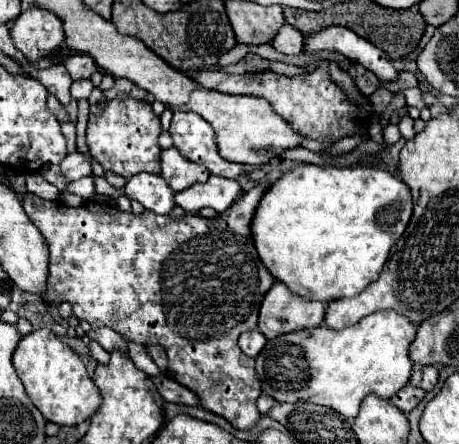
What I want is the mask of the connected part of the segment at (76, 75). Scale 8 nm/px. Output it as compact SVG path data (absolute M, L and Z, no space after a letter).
M75 53L65 59L65 68L71 74L73 80L85 80L91 78L91 74L97 70L97 64L87 54Z

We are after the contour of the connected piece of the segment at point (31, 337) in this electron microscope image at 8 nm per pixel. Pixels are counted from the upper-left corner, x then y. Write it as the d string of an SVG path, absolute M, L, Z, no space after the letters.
M39 328L21 338L13 354L13 366L31 402L49 422L59 426L77 426L91 418L101 404L99 390L89 378L83 360L47 328Z

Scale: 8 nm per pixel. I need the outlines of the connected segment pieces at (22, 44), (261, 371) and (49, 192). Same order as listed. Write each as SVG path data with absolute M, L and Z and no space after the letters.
M31 6L13 22L11 40L27 60L37 62L61 46L65 40L63 24L53 12Z
M395 310L375 312L343 330L331 330L327 326L319 326L319 328L281 334L273 340L267 340L267 344L255 358L257 378L261 382L261 390L271 398L275 398L277 402L293 402L293 404L297 400L313 402L313 404L333 408L335 412L347 418L355 418L359 404L365 396L375 394L383 400L389 400L395 392L399 392L409 382L413 370L413 364L409 360L409 346L415 334L417 334L417 326L409 322L405 316L397 314Z
M29 174L29 180L27 180L27 186L29 186L29 192L35 194L35 196L41 196L45 200L53 200L59 196L59 190L49 184L41 174Z

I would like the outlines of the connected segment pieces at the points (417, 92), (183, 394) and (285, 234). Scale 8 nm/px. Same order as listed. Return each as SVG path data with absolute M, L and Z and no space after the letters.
M418 87L403 89L400 92L405 95L407 106L416 107L419 110L422 110L426 107L426 104L424 103L422 98L422 92Z
M151 376L153 384L157 386L159 394L163 396L165 402L177 402L177 404L187 404L187 406L199 406L199 398L195 392L187 390L185 386L173 382L169 376Z
M299 164L277 178L255 208L251 236L257 254L275 280L287 284L293 294L307 300L331 302L357 296L365 286L379 278L391 246L401 238L413 212L413 200L407 184L377 166L313 166Z

